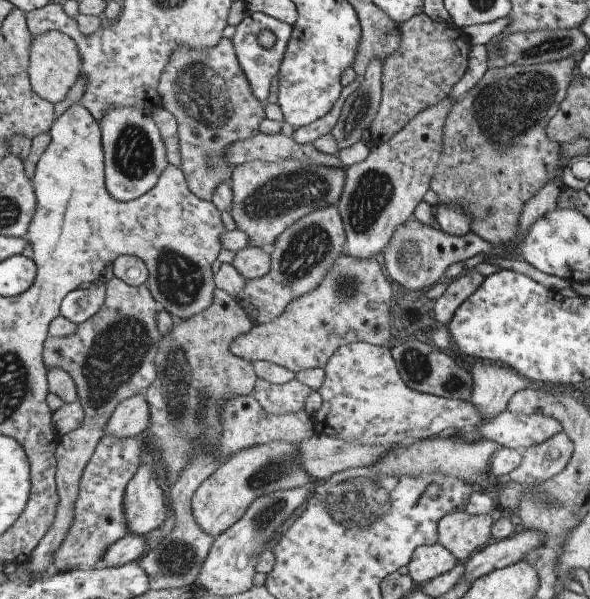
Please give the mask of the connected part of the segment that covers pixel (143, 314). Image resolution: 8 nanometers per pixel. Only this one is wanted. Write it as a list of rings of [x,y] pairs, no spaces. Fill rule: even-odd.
[[[112,277],[106,283],[102,307],[86,322],[76,324],[74,333],[66,337],[47,336],[42,349],[42,365],[48,369],[64,369],[72,379],[77,392],[77,401],[82,405],[84,419],[76,430],[58,436],[54,453],[55,491],[58,497],[54,521],[34,547],[28,560],[28,573],[42,577],[52,570],[50,557],[62,543],[72,522],[78,481],[94,447],[104,436],[104,427],[120,401],[143,392],[156,377],[155,355],[161,335],[156,328],[156,313],[159,306],[154,302],[146,284],[128,286]]]

